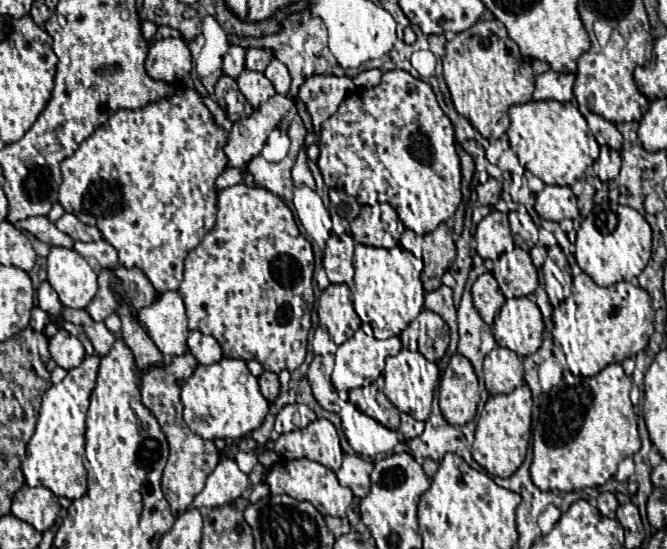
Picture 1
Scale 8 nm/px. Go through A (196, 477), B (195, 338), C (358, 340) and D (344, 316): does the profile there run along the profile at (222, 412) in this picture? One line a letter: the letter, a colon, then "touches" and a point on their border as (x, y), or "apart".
A: touches (183, 409)
B: touches (211, 363)
C: apart
D: apart

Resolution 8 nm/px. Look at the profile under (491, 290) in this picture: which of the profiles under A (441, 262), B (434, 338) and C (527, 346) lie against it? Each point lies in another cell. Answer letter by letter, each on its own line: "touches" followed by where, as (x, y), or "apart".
A: apart
B: apart
C: touches (497, 313)

